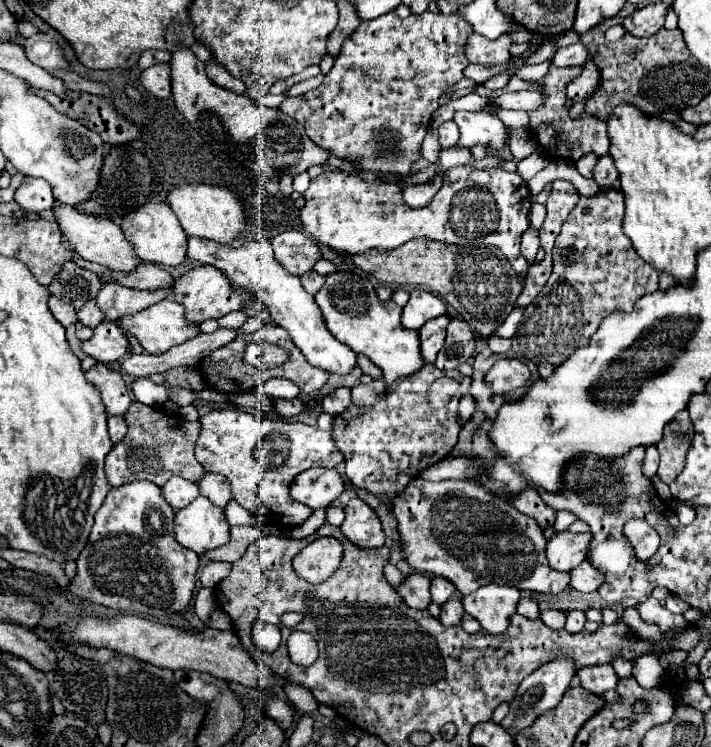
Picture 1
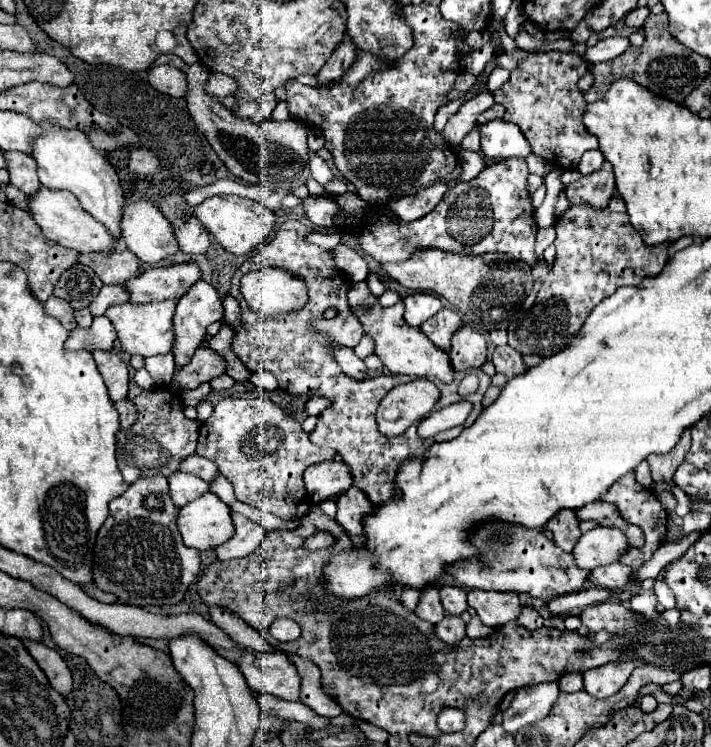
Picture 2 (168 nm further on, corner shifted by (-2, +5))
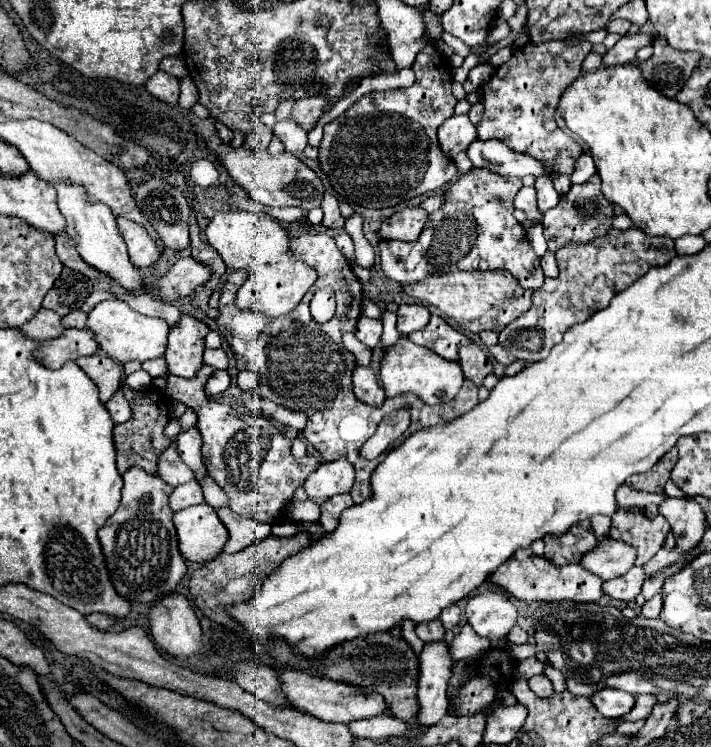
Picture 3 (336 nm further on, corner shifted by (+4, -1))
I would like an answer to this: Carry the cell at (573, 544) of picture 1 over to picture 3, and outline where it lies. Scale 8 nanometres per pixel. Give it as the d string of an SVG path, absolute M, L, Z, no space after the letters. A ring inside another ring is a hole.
M605 536L597 546L583 554L581 566L603 580L611 580L623 576L635 564L635 558L637 552L633 546L625 544L623 540Z

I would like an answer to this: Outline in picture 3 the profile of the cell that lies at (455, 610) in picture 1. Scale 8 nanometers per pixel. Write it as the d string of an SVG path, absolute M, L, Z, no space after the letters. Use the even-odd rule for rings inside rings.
M445 640L427 642L421 656L421 676L419 676L419 716L417 720L425 726L437 724L449 706L447 684L453 674L455 660L449 654L449 644Z

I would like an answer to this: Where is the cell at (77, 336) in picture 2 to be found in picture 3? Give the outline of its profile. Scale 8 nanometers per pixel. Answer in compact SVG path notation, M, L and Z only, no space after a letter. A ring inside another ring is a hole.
M69 328L57 340L43 342L43 346L37 350L37 358L47 368L61 368L61 364L65 364L67 360L77 360L79 356L95 354L97 348L99 348L99 344L91 330Z

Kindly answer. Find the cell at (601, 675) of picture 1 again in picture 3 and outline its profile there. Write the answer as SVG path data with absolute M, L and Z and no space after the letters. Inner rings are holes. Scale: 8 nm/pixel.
M603 688L601 692L595 692L591 696L593 706L607 718L617 718L627 714L633 704L635 698L629 692L621 692L621 690L613 690L613 688Z

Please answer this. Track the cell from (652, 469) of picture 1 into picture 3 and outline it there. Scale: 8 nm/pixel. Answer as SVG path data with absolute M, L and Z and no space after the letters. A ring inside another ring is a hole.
M623 484L619 490L617 490L617 504L619 508L631 508L631 506L639 506L639 508L645 508L649 504L659 504L665 496L653 496L649 492L641 492L641 490L635 490L627 484Z

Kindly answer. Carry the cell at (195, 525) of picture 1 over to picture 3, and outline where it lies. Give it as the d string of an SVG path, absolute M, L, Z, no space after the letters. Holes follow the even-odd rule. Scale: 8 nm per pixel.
M207 504L175 512L173 522L179 536L179 550L189 562L209 562L217 558L229 538L217 512Z

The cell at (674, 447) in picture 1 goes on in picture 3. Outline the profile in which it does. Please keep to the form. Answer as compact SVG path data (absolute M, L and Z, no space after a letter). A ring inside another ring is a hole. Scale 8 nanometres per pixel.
M673 448L673 452L667 452L661 458L661 464L657 464L657 468L653 468L649 472L643 472L643 474L629 476L627 484L633 486L633 488L637 488L637 490L647 490L647 492L661 494L665 482L669 480L669 474L671 474L675 462L677 462L677 450Z

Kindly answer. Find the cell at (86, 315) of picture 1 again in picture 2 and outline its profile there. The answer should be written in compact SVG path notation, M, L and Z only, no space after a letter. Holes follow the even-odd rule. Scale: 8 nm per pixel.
M117 284L117 286L103 286L101 292L97 294L97 298L91 302L89 310L93 316L101 316L111 304L121 304L121 302L127 302L129 300L129 294L127 294L127 288Z

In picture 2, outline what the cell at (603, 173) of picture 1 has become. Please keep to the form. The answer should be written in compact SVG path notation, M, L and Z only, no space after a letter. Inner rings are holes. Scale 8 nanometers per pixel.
M605 162L595 174L583 176L575 184L569 184L565 194L569 200L585 202L597 210L605 210L615 192L615 178L611 164Z

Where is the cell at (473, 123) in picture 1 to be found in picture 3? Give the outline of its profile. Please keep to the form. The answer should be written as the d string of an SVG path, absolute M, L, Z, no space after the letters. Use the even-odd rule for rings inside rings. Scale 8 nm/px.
M475 140L467 148L467 156L475 168L487 168L501 176L523 178L527 174L533 176L545 174L545 168L541 168L539 160L515 152L499 140Z

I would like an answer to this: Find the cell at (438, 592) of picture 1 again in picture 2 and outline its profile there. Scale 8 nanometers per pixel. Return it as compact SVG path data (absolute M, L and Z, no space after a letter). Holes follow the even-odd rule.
M443 586L441 588L441 602L447 614L461 616L467 610L467 594L461 588L455 586Z

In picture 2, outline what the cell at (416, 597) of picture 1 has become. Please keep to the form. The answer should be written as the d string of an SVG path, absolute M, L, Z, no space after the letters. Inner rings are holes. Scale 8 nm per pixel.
M429 586L429 590L423 592L423 596L419 598L419 606L415 610L415 614L431 624L437 624L445 618L445 610L439 602L439 590L435 586Z

